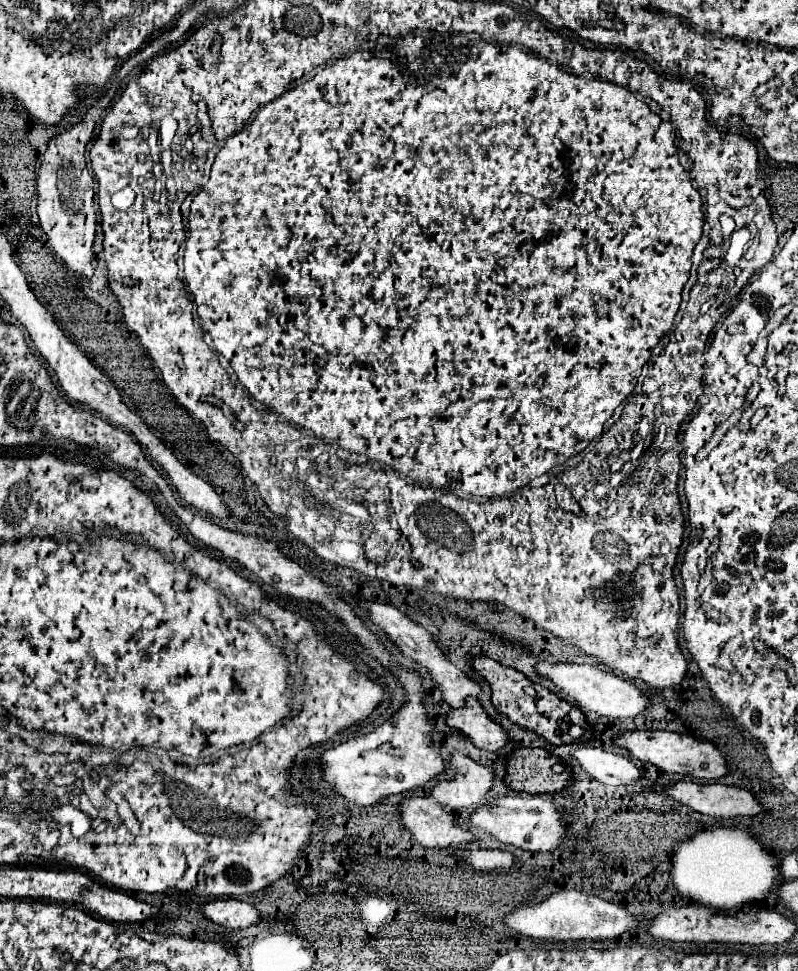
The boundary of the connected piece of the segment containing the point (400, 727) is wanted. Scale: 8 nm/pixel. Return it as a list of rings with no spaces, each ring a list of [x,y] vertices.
[[[400,664],[397,668],[407,687],[409,701],[405,707],[373,733],[359,735],[353,741],[335,745],[321,757],[327,783],[331,783],[341,797],[359,805],[373,805],[389,795],[423,789],[425,783],[445,773],[447,759],[441,755],[441,745],[435,745],[433,741],[433,725],[423,705],[427,692],[421,685],[420,675]]]

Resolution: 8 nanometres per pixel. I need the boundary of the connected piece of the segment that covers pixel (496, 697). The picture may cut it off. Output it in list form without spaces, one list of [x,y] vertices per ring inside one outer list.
[[[474,657],[471,659],[471,665],[474,671],[479,674],[486,683],[491,685],[491,691],[493,691],[493,705],[499,713],[507,715],[513,723],[525,727],[525,729],[531,729],[539,735],[543,735],[549,743],[553,745],[565,745],[565,743],[585,743],[589,739],[577,739],[569,733],[569,727],[571,725],[577,725],[581,729],[589,729],[587,721],[585,721],[585,715],[579,711],[579,707],[559,699],[555,693],[551,693],[549,689],[545,689],[543,685],[537,685],[537,683],[531,683],[523,673],[511,669],[511,667],[505,667],[489,657]]]

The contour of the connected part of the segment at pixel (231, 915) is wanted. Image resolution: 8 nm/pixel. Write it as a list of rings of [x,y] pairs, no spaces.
[[[239,899],[211,901],[211,903],[205,903],[201,909],[207,919],[227,929],[245,929],[261,921],[259,911],[253,905],[239,901]]]

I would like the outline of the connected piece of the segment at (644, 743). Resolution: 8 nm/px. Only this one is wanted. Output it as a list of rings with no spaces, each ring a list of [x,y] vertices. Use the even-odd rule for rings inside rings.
[[[633,731],[633,733],[623,733],[613,739],[617,747],[627,749],[635,759],[647,761],[655,765],[661,771],[667,773],[679,773],[685,777],[693,779],[709,779],[717,781],[725,775],[729,775],[729,763],[727,757],[709,741],[685,735],[685,733],[669,733],[669,731]]]

